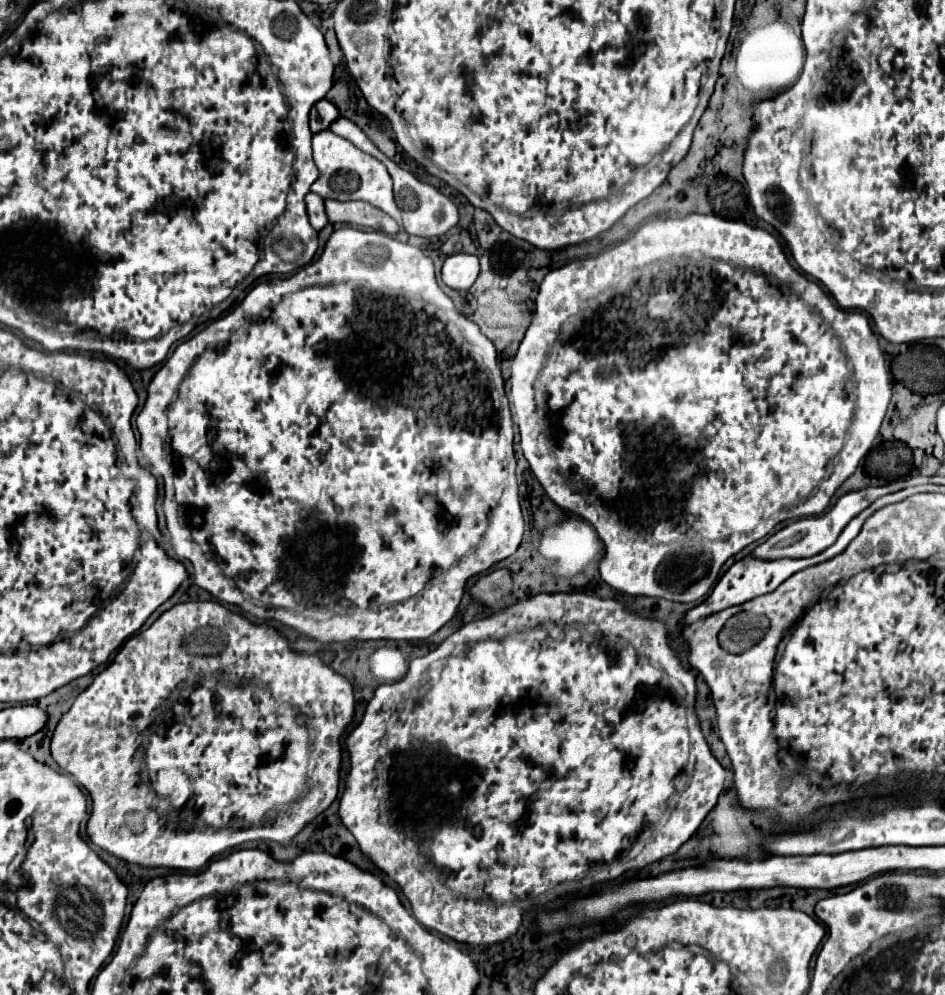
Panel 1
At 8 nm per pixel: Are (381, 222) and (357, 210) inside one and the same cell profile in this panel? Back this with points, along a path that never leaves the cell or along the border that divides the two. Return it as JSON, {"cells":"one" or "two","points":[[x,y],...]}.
{"cells":"one","points":[[367,221]]}

